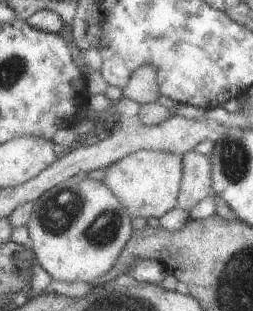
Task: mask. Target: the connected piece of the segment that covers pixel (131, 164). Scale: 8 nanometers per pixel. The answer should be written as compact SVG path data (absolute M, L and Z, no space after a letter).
M136 150L105 166L101 184L117 198L130 218L159 218L176 206L176 196L181 178L179 155L167 152Z

